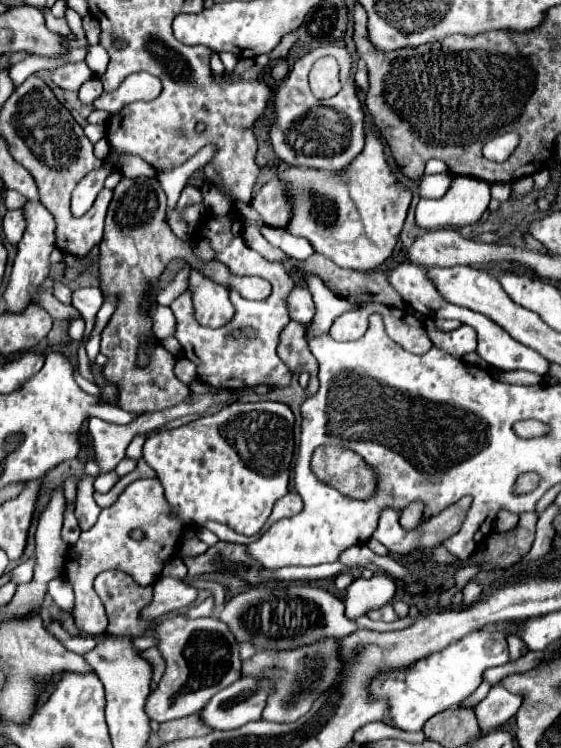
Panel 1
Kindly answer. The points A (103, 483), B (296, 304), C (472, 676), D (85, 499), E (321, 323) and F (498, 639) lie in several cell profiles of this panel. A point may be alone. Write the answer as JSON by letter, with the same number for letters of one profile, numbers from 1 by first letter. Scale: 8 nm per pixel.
{"A":1,"B":2,"C":3,"D":4,"E":5,"F":3}

